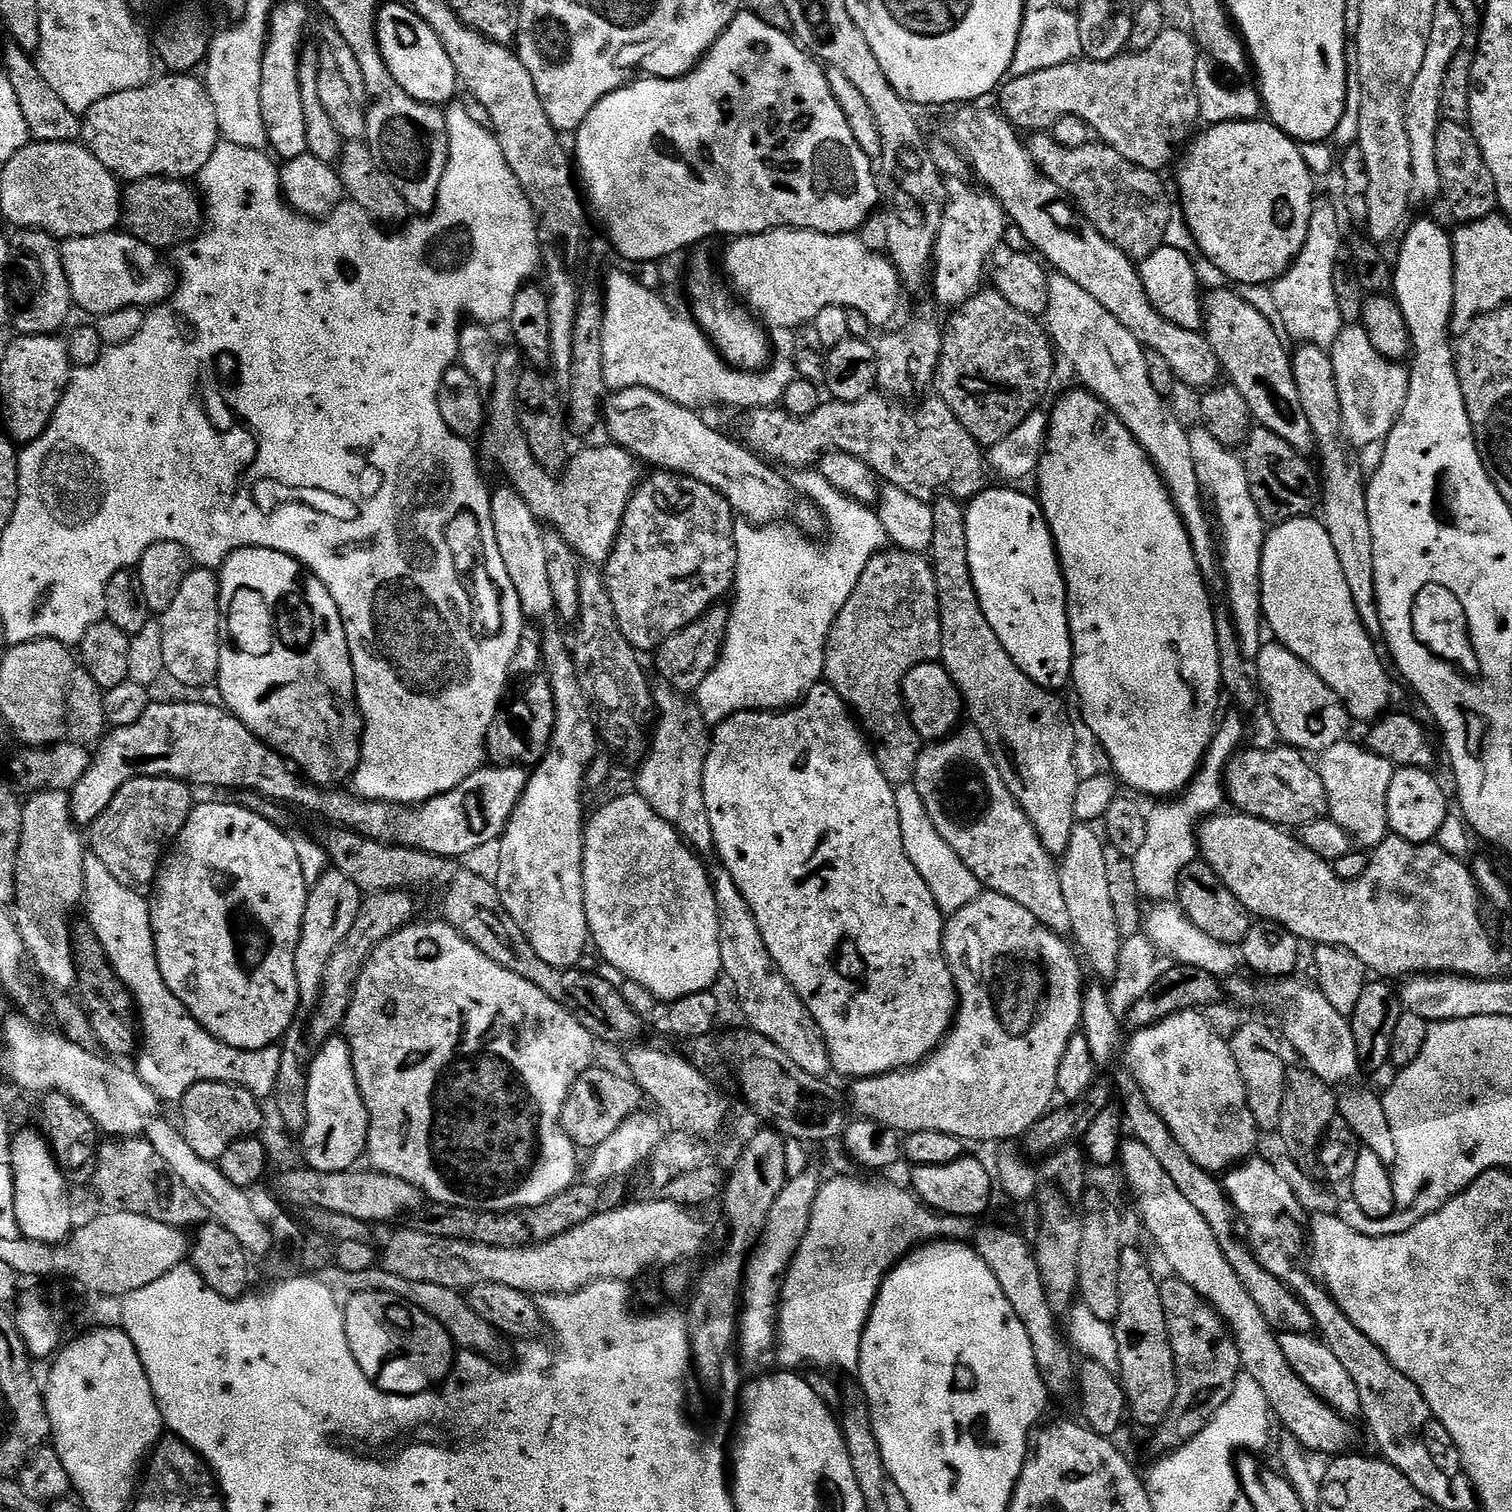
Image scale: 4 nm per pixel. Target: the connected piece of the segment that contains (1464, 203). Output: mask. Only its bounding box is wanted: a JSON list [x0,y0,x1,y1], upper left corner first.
[1436,118,1497,221]

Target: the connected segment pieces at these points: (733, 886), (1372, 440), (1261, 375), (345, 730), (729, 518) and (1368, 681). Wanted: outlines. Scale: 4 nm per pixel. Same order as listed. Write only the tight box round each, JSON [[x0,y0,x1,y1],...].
[[709,864,832,1079],[1330,326,1409,449],[1202,288,1314,453],[218,548,364,782],[603,470,738,650],[1260,516,1392,722]]

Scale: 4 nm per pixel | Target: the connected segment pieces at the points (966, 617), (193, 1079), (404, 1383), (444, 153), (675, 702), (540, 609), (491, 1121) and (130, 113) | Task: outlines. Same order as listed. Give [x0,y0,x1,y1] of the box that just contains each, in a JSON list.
[[930,494,1081,854],[84,854,283,1101],[343,1292,454,1396],[354,22,448,214],[635,686,714,854],[491,487,556,622],[342,922,598,1212],[82,74,221,182]]

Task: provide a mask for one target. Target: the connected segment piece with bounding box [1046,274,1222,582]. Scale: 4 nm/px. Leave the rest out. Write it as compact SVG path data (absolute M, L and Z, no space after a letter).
M1059 274L1048 277L1047 316L1046 331L1059 355L1064 355L1072 363L1073 370L1084 383L1081 385L1115 412L1156 465L1156 471L1168 487L1172 505L1186 526L1194 558L1205 581L1212 582L1215 576L1217 579L1222 572L1222 560L1217 545L1214 546L1214 526L1198 482L1198 470L1190 450L1190 432L1168 409L1169 401L1154 390L1150 373L1146 370L1145 345L1140 337L1122 326L1122 322L1118 322L1102 302L1098 302L1098 298L1090 298L1078 282Z

